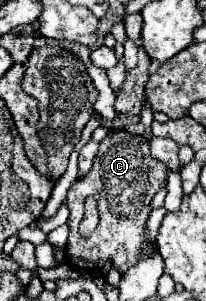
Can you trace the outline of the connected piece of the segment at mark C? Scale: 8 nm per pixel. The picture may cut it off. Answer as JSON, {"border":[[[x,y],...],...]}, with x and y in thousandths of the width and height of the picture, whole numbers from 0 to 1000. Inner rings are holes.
{"border":[[[612,425],[534,432],[524,452],[485,472],[485,498],[466,512],[447,565],[408,591],[369,598],[320,645],[320,678],[340,698],[320,738],[340,757],[330,811],[311,831],[320,870],[388,904],[427,904],[495,890],[534,864],[544,884],[602,910],[670,864],[748,844],[757,831],[680,837],[699,811],[689,777],[728,718],[728,671],[748,645],[806,618],[806,591],[816,558],[796,558],[796,545],[777,545],[777,532],[738,525],[728,512],[728,458],[631,445]],[[417,651],[456,651],[476,664],[485,738],[427,791],[398,791],[379,751],[408,718],[403,678]]]}

